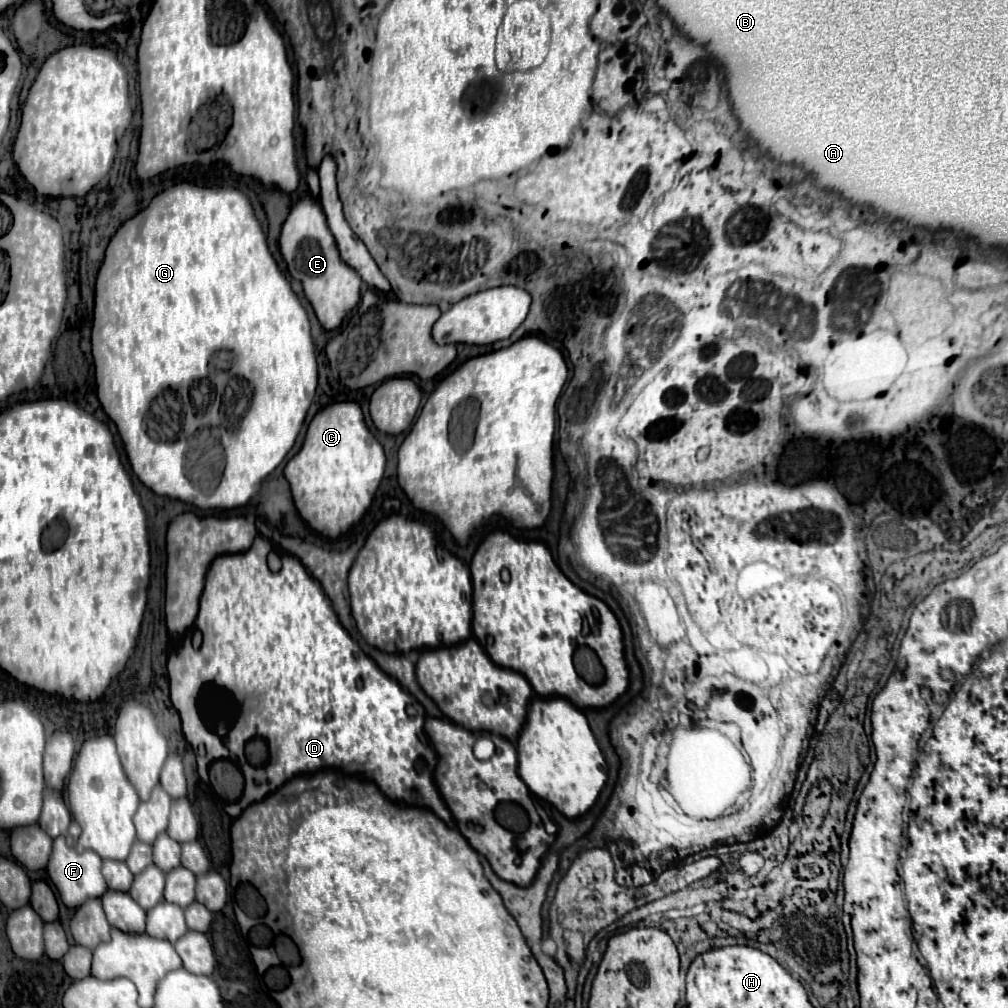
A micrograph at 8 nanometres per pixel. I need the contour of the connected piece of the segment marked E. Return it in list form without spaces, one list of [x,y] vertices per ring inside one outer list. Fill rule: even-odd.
[[[305,197],[297,205],[293,205],[287,221],[283,223],[279,247],[287,263],[289,275],[303,283],[303,293],[307,301],[313,305],[321,327],[325,331],[341,327],[345,315],[351,309],[355,309],[355,305],[361,299],[361,277],[341,261],[319,201]]]

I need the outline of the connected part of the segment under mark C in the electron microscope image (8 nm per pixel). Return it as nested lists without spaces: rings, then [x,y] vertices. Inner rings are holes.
[[[337,403],[313,417],[301,451],[285,467],[285,477],[291,485],[295,507],[309,527],[337,539],[363,519],[379,489],[383,471],[383,447],[367,429],[361,407],[357,403]]]

